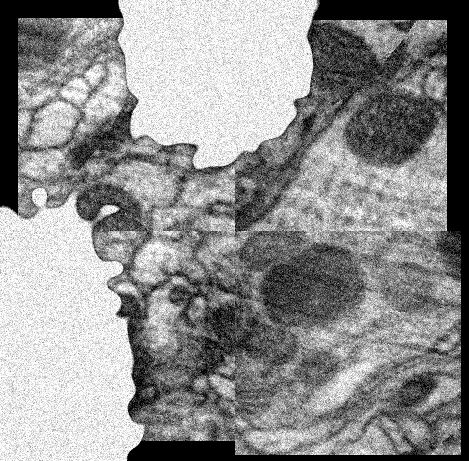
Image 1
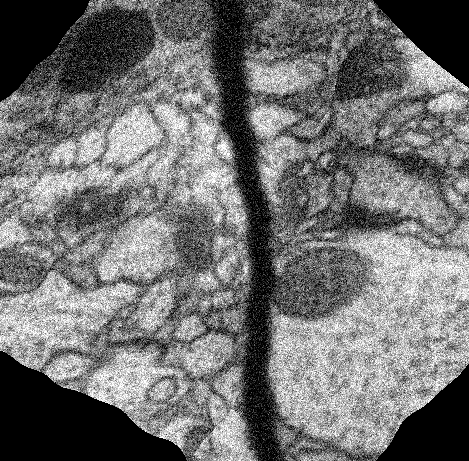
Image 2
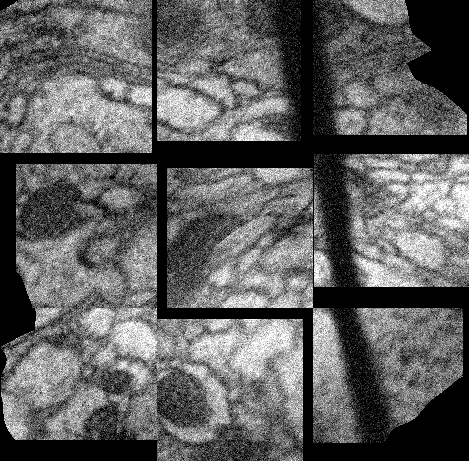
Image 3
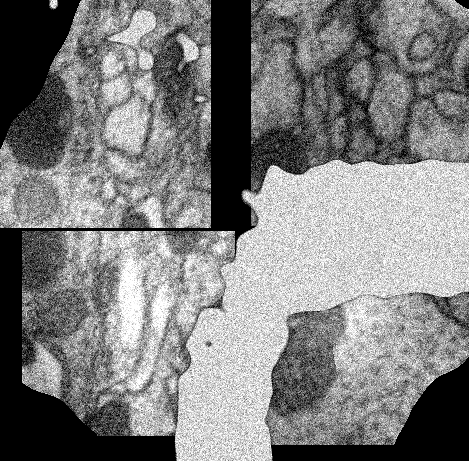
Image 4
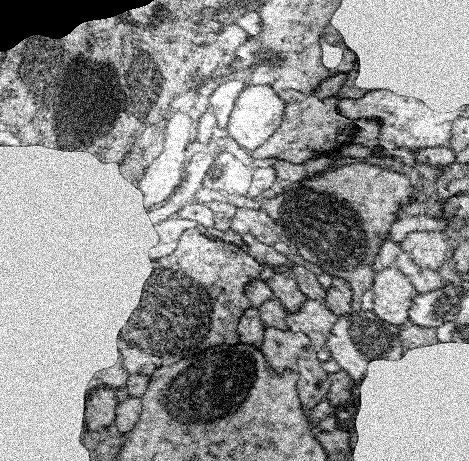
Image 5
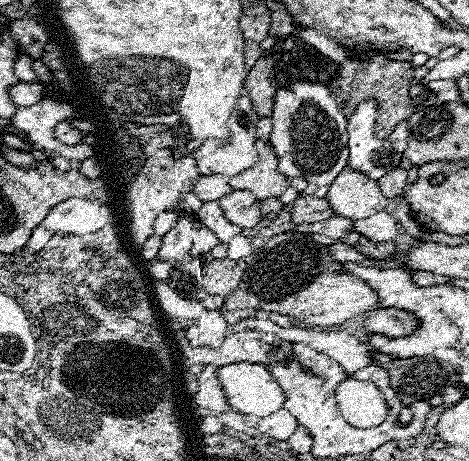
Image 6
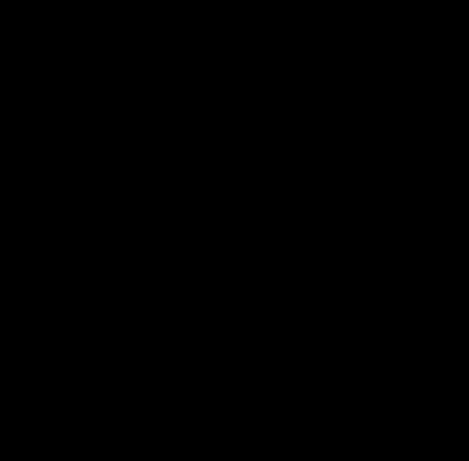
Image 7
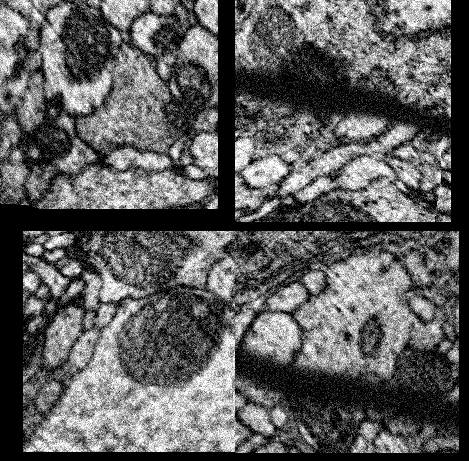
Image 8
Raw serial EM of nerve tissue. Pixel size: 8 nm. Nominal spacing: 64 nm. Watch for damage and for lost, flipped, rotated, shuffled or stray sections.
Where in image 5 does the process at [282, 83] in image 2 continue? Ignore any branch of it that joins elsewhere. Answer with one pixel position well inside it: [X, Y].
[164, 173]

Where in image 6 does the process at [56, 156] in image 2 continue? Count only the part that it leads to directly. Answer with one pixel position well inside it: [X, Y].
[300, 442]

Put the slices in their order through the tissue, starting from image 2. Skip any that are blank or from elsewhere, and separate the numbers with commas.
2, 4, 1, 6, 3, 8, 5

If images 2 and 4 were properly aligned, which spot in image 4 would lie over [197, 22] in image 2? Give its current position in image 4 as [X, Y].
[42, 210]

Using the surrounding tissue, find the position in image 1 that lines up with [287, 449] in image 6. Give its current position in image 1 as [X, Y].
[82, 67]

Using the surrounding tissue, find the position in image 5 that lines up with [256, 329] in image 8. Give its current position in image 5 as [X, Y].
[245, 100]

